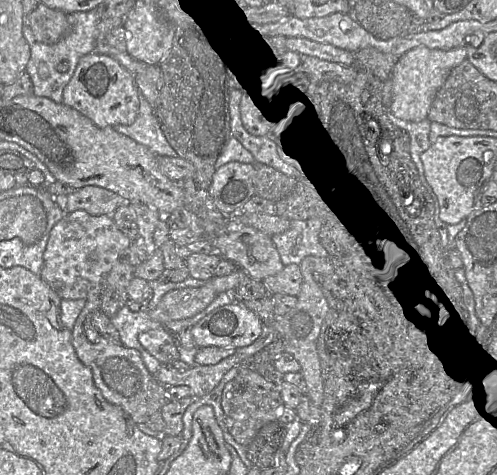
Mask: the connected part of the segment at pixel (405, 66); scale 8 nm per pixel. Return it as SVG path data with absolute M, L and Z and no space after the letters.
M419 46L400 56L390 76L392 81L390 112L410 122L426 119L437 91L442 87L450 72L467 59L467 54L465 46L449 50Z

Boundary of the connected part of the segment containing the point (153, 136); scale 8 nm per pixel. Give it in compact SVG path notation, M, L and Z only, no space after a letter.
M155 113L138 115L133 124L117 125L115 129L118 133L147 147L156 156L180 157L164 135Z

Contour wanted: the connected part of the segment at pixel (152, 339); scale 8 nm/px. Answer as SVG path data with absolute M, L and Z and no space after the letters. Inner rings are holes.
M165 327L142 332L139 342L145 350L162 364L179 360L178 337Z

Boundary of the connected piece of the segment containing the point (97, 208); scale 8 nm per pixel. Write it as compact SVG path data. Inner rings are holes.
M98 186L76 189L60 201L67 213L84 210L94 216L112 215L124 202L117 193Z

